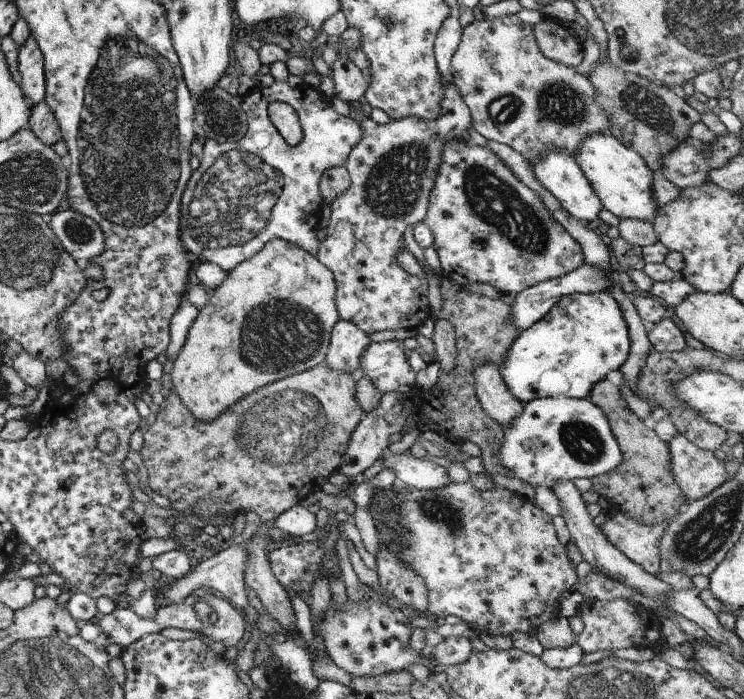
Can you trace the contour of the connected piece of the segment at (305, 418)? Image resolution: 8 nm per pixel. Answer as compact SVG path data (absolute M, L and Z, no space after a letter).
M324 362L312 369L266 384L263 388L240 399L238 403L235 403L229 410L224 411L210 423L202 423L194 419L194 416L186 409L180 398L172 392L160 405L160 412L156 414L154 425L146 426L144 430L144 447L141 450L141 455L146 468L148 468L149 488L166 497L171 503L170 508L181 510L185 515L196 514L200 518L208 518L215 514L227 514L234 517L239 512L244 511L246 514L250 511L255 512L262 523L275 520L294 504L300 504L310 492L322 490L323 485L329 482L332 473L339 470L350 436L364 416L363 409L355 399L356 380L357 375L329 368Z

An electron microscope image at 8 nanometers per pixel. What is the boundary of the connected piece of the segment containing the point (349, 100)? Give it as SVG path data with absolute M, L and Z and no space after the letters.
M338 58L331 70L333 71L332 78L336 84L335 95L347 104L359 104L359 98L369 88L368 78L360 71L360 68L348 58Z

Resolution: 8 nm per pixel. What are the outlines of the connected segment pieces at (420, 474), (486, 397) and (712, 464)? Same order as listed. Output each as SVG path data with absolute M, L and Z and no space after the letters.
M387 450L379 460L384 469L396 473L400 485L410 489L436 489L452 482L440 464L426 458L415 458L409 451L392 454Z
M493 363L478 365L473 370L475 394L481 408L498 422L502 428L511 425L511 421L520 416L524 404L520 403L508 391L499 368Z
M679 433L667 446L671 457L671 474L674 483L683 493L686 504L705 498L725 484L725 462L718 460L713 452L697 448Z

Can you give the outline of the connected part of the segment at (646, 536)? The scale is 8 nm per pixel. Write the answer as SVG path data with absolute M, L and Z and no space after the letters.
M611 509L609 515L600 526L604 537L646 573L656 575L661 560L659 545L671 522L650 525L617 509Z

